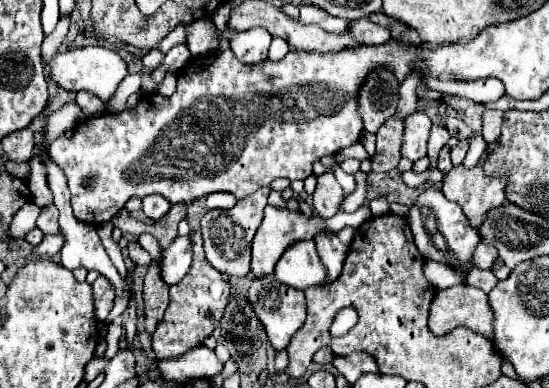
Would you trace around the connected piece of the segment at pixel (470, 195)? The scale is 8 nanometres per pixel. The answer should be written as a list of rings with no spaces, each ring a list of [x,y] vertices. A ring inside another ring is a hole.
[[[482,163],[474,169],[453,167],[443,177],[442,192],[449,200],[455,200],[472,227],[486,217],[486,211],[504,203],[504,177],[490,177],[482,171]]]

